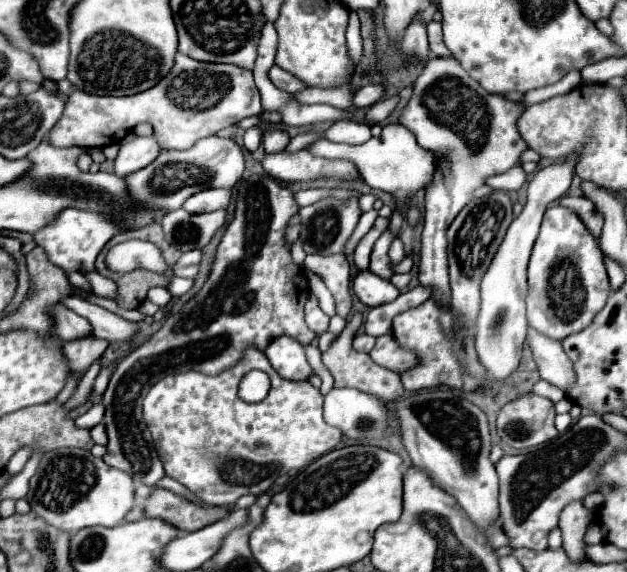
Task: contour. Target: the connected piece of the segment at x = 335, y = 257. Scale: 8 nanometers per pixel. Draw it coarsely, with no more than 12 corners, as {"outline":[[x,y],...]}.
{"outline":[[308,254],[304,268],[320,274],[338,316],[352,308],[350,264],[344,254]]}

